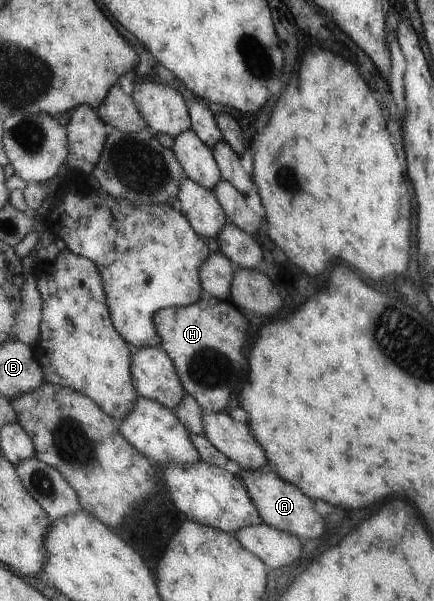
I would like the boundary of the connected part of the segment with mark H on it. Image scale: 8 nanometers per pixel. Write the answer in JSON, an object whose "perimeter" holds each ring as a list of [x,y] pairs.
{"perimeter":[[[209,296],[185,307],[164,307],[154,314],[155,329],[160,337],[159,346],[175,365],[180,384],[199,405],[203,412],[217,413],[226,408],[230,394],[240,392],[242,380],[248,374],[246,362],[246,318],[230,301],[223,301]]]}

